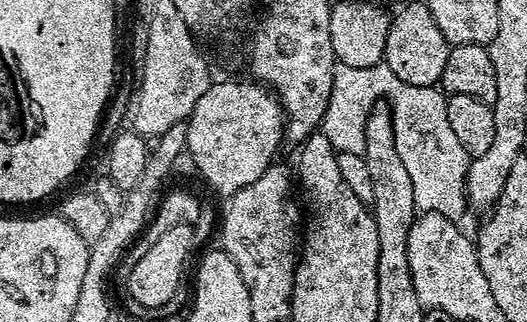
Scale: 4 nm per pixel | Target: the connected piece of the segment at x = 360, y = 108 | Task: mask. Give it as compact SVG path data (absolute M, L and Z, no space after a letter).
M337 65L334 72L334 88L330 88L330 104L326 104L322 132L326 140L330 140L332 147L337 152L348 155L363 155L365 152L365 128L368 113L371 112L376 98L386 101L392 112L392 123L394 124L394 140L398 156L406 167L406 172L413 181L413 193L416 209L419 213L441 214L452 221L459 221L464 210L467 211L467 198L465 196L465 176L471 158L462 144L455 138L451 131L450 120L446 115L447 97L441 89L433 86L408 84L399 80L394 73L387 73L376 90L375 71L366 68L354 68Z

